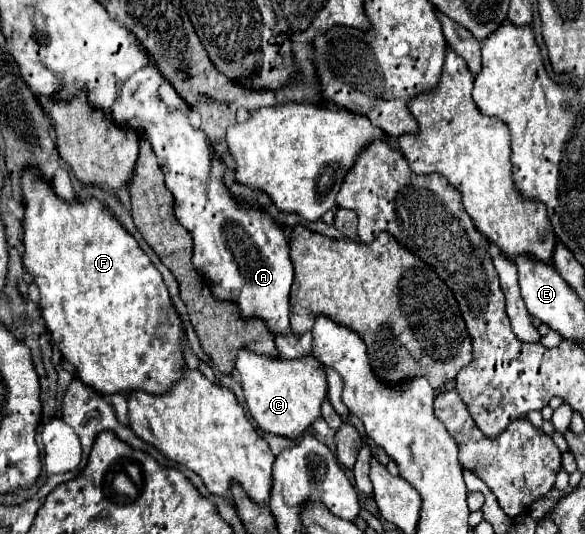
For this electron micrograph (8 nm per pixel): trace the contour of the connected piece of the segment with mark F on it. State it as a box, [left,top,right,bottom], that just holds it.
[21,171,183,393]

